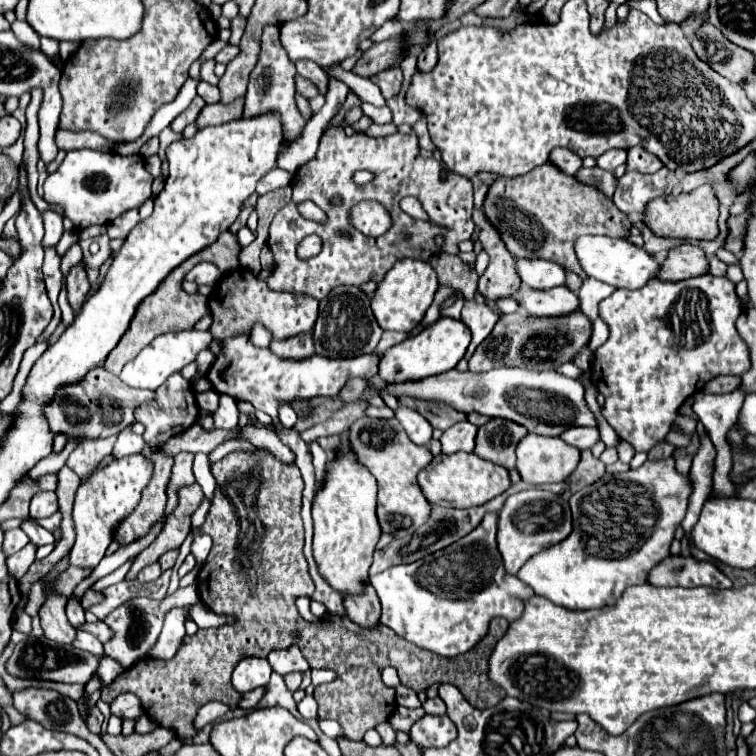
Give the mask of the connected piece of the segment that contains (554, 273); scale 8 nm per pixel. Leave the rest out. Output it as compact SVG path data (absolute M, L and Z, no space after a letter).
M518 258L516 270L522 278L522 284L536 290L548 290L548 288L564 284L564 268L550 260Z

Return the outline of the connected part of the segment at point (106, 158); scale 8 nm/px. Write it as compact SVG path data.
M72 150L66 154L60 168L44 182L44 200L64 210L74 228L84 230L92 224L110 224L122 212L140 206L152 196L154 176L144 168L144 160L134 156L120 156L116 152Z

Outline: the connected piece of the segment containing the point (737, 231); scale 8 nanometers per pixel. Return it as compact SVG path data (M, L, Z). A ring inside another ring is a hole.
M740 214L740 216L732 216L728 220L728 238L724 242L724 248L730 250L732 254L740 254L742 252L742 242L744 242L744 224L746 224L748 214Z

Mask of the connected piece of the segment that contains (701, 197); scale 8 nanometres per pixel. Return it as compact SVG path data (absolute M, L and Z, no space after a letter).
M700 186L692 192L682 192L678 196L660 196L650 200L644 210L644 224L656 236L684 238L684 240L712 240L718 234L718 200L708 186Z

